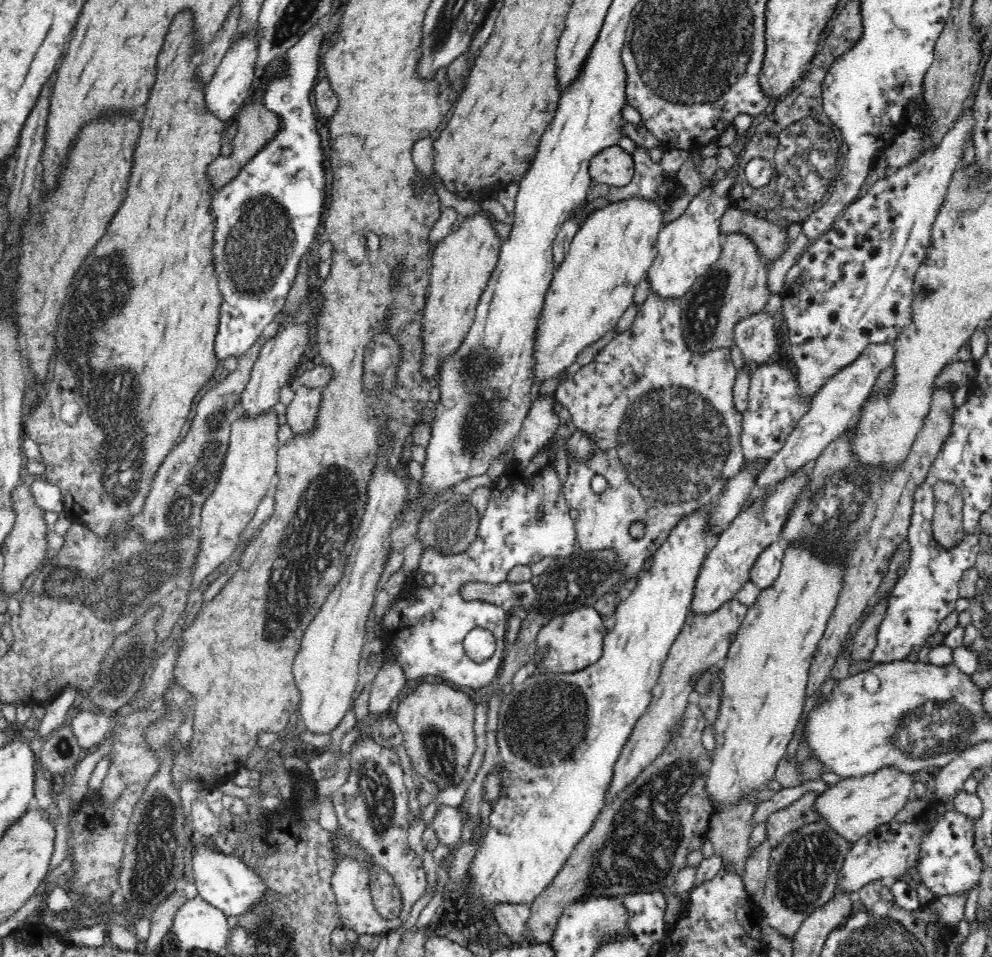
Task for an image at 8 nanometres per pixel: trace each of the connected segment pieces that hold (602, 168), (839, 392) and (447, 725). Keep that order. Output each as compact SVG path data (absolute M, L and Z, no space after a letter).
M616 144L602 150L589 162L589 174L600 185L610 188L626 186L634 174L634 161L630 153Z
M870 342L858 359L830 378L830 382L826 382L822 392L813 398L802 419L785 438L782 448L772 455L769 469L765 470L765 476L761 478L757 492L766 487L766 484L772 479L782 475L787 467L802 466L808 460L816 460L832 441L843 436L849 429L850 422L858 413L859 407L867 400L867 396L871 394L877 384L880 374L891 366L893 357L892 343Z
M419 683L408 688L393 709L414 770L418 776L434 782L440 791L466 782L470 758L476 748L474 710L475 705L466 693L438 683Z

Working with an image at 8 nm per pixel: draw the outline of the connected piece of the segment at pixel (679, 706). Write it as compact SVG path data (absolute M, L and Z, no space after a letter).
M735 596L722 602L714 610L693 610L690 608L685 616L684 626L676 641L672 645L671 653L661 672L657 688L653 690L653 697L645 713L637 720L629 741L626 742L621 757L614 769L613 784L610 786L608 797L615 791L622 790L622 786L632 782L644 766L654 762L662 754L667 742L681 724L686 708L688 692L690 692L690 677L704 666L723 663L734 634L746 614L745 606Z

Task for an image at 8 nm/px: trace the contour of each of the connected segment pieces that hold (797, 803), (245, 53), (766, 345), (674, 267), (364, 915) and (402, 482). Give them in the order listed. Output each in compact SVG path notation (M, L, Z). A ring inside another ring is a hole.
M806 792L788 806L774 810L764 822L767 830L768 845L776 847L786 834L806 822L822 819L823 814L816 810L816 801L822 793Z
M252 37L238 41L236 46L225 54L212 80L203 90L204 109L210 115L214 115L214 118L223 123L233 122L241 107L249 101L250 86L254 78L254 58L256 58L256 45Z
M766 311L740 321L734 329L735 344L747 362L763 364L773 356L778 357L782 344L777 339L780 330L772 315Z
M730 178L718 181L718 184L702 189L689 203L683 214L660 228L657 234L657 256L652 266L647 270L645 276L648 280L648 290L651 296L658 297L658 300L679 300L690 287L696 282L697 278L706 274L706 271L720 258L722 250L723 236L720 234L720 222L724 210L728 205L728 188L732 186Z
M362 737L351 748L348 758L351 771L347 781L331 794L338 822L338 829L329 832L330 859L335 862L331 887L343 927L350 926L359 934L383 935L402 926L414 904L428 892L428 870L408 843L412 825L410 791L404 784L398 755L372 738ZM377 871L388 874L398 887L401 908L395 918L386 919L376 907L373 874Z
M380 470L369 482L369 502L358 528L357 542L345 576L306 629L294 657L293 677L300 699L300 716L304 730L312 734L330 734L352 706L358 686L359 667L363 664L360 657L362 646L367 640L365 622L373 606L375 587L379 580L379 548L410 494L407 479L397 477L393 471L384 473Z

